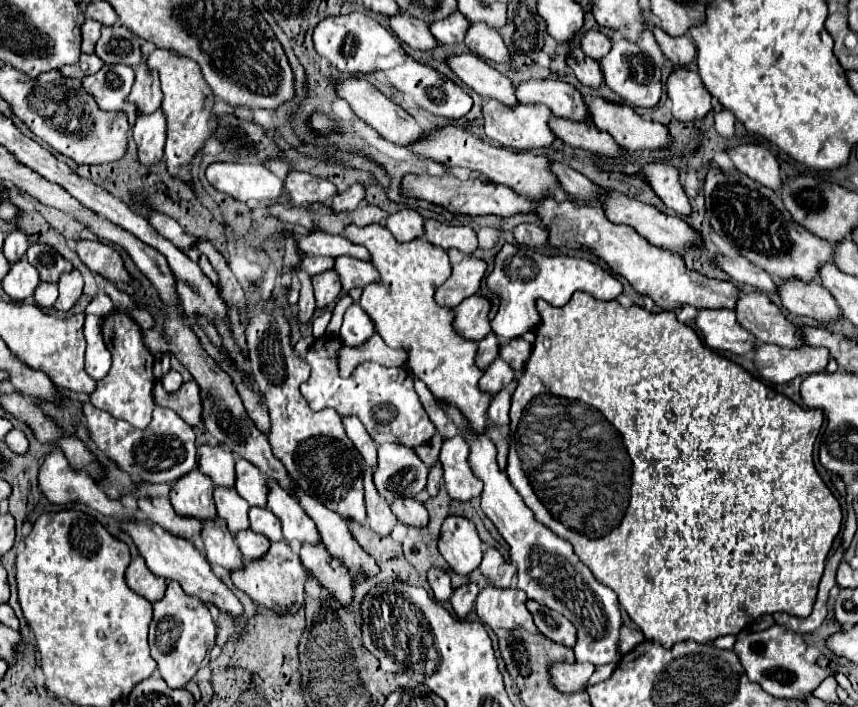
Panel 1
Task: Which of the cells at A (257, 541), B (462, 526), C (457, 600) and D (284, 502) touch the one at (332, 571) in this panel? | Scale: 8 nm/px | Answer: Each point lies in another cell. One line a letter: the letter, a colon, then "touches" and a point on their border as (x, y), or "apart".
A: apart
B: apart
C: apart
D: touches (311, 542)

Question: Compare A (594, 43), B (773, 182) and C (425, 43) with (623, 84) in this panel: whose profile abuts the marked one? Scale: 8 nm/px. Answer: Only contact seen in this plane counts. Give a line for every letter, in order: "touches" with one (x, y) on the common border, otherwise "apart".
A: touches (608, 51)
B: apart
C: apart

